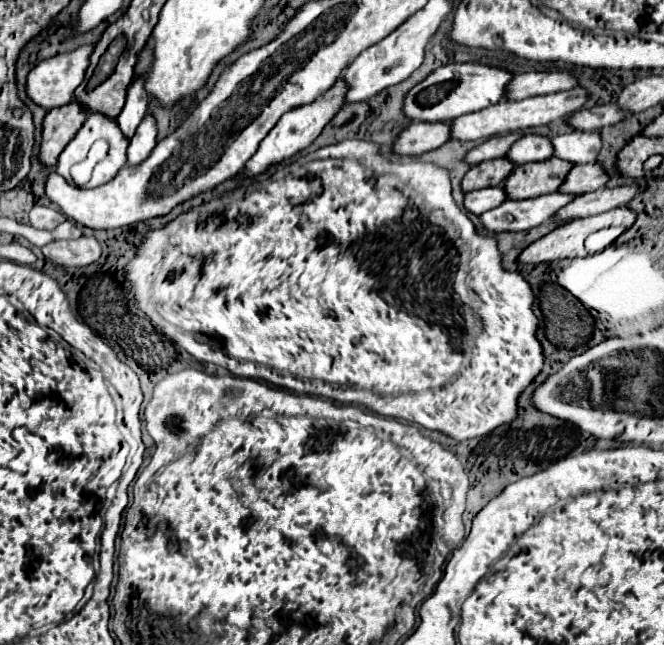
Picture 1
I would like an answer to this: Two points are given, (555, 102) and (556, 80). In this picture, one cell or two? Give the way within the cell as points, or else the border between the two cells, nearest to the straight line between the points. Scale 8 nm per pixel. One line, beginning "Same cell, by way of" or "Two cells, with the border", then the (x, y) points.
Two cells, with the border (506, 98), (519, 101), (528, 97), (569, 91), (579, 84)

